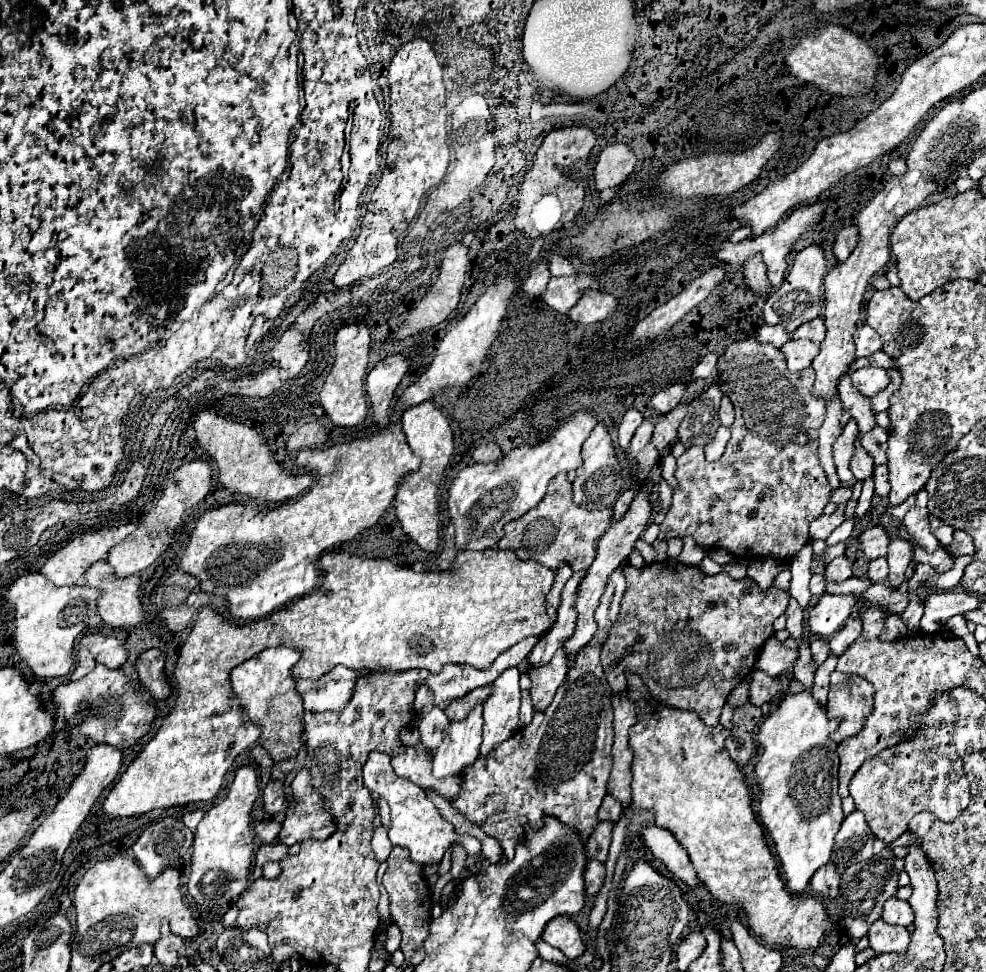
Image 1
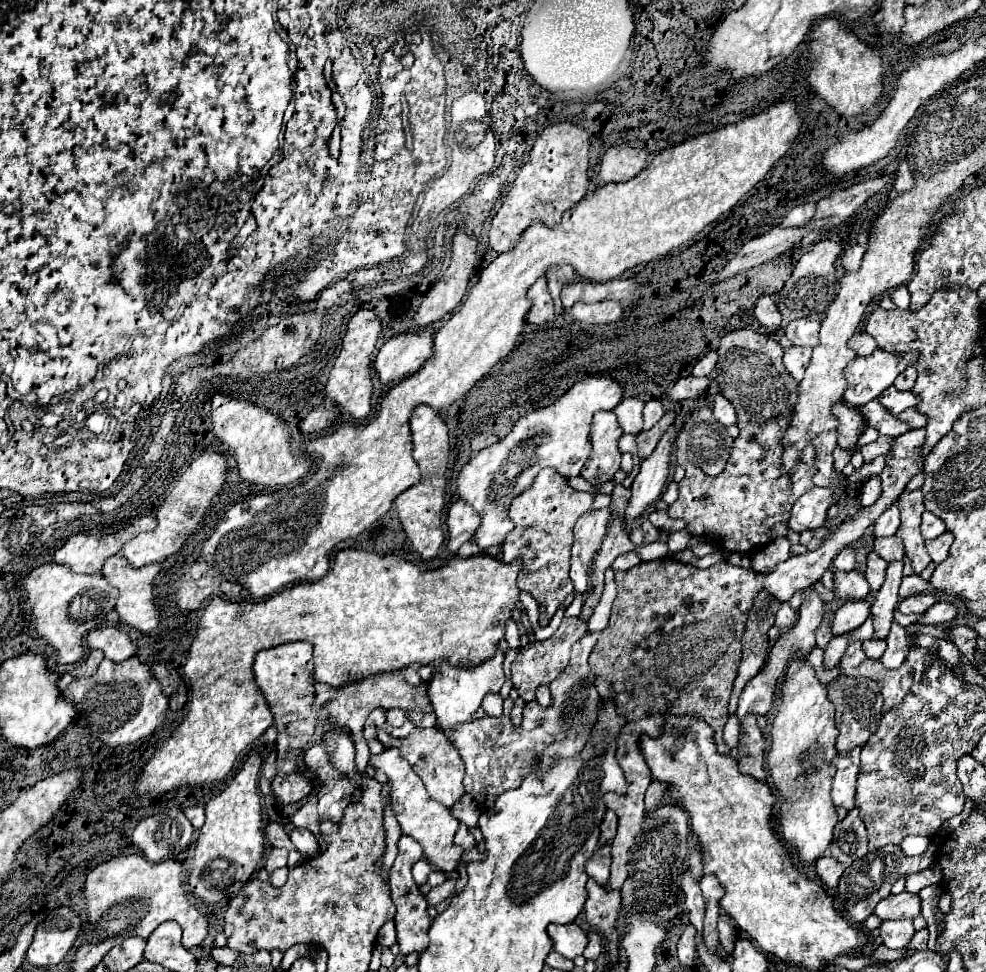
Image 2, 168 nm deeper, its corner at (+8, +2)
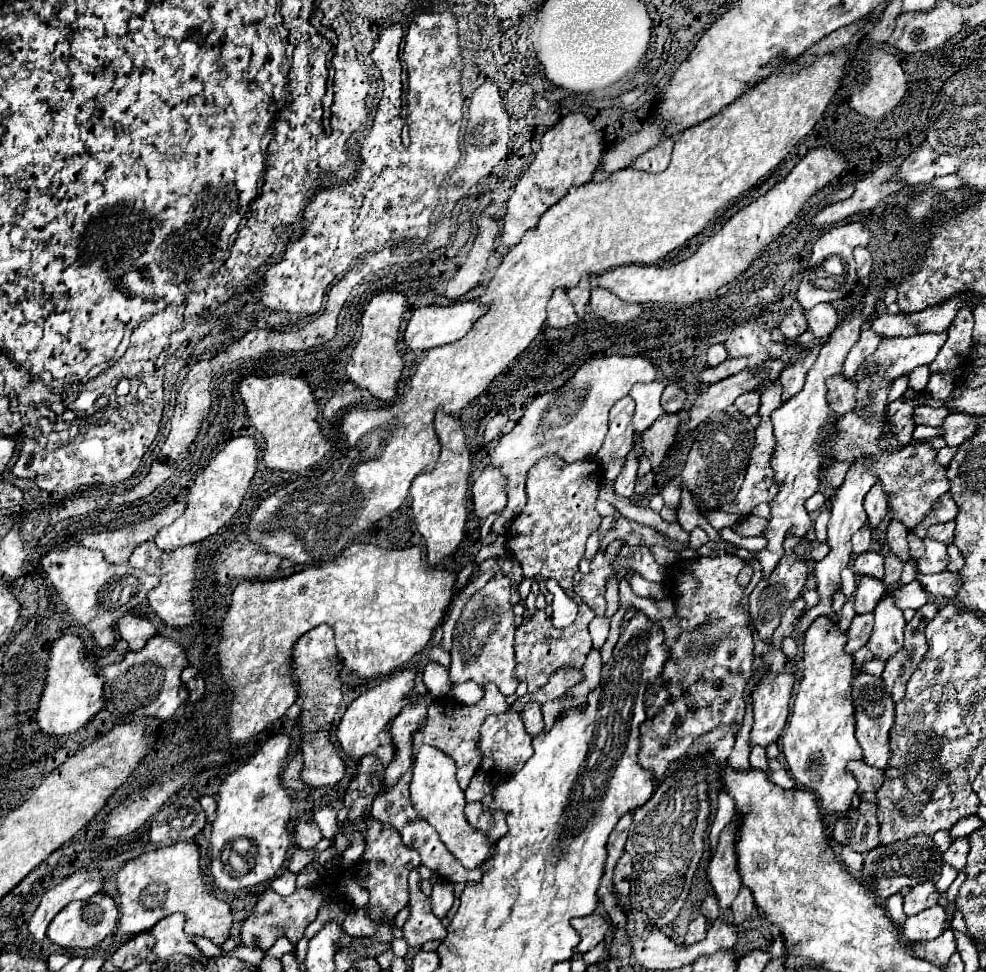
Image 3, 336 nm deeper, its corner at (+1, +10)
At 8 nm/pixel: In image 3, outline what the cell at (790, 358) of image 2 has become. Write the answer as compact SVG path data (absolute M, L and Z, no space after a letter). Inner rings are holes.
M813 350L813 354L805 354L805 358L801 358L801 362L797 362L797 366L789 366L789 370L785 370L779 378L783 394L781 400L787 402L789 398L793 398L805 384L805 376L811 370L813 362L817 358L817 350Z

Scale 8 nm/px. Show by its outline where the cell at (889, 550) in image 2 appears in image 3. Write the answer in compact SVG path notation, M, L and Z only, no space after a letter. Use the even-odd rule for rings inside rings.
M913 532L909 534L909 548L911 548L911 554L915 560L919 560L923 554L925 554L925 544L921 538L917 538Z

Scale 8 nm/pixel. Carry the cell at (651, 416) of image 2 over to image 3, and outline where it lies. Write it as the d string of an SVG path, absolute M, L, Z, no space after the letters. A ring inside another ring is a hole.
M673 382L673 384L669 384L669 386L665 388L665 392L663 392L663 396L661 396L661 406L663 406L663 410L665 410L667 414L675 414L675 412L681 412L681 410L683 410L685 398L687 398L685 390L683 390L677 382Z

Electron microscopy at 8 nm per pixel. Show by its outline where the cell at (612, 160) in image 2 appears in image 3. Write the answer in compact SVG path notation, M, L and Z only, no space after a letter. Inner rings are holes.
M673 138L663 140L663 142L657 144L655 148L647 150L645 154L641 154L641 156L635 160L633 168L645 170L645 172L663 172L665 166L669 166L671 152L673 152L673 144L675 144Z

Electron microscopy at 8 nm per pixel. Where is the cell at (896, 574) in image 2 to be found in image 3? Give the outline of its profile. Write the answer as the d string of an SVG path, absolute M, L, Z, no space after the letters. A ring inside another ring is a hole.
M883 596L875 608L875 628L867 642L867 648L873 658L879 658L883 662L893 658L903 646L903 630L903 612L893 606L893 598Z

